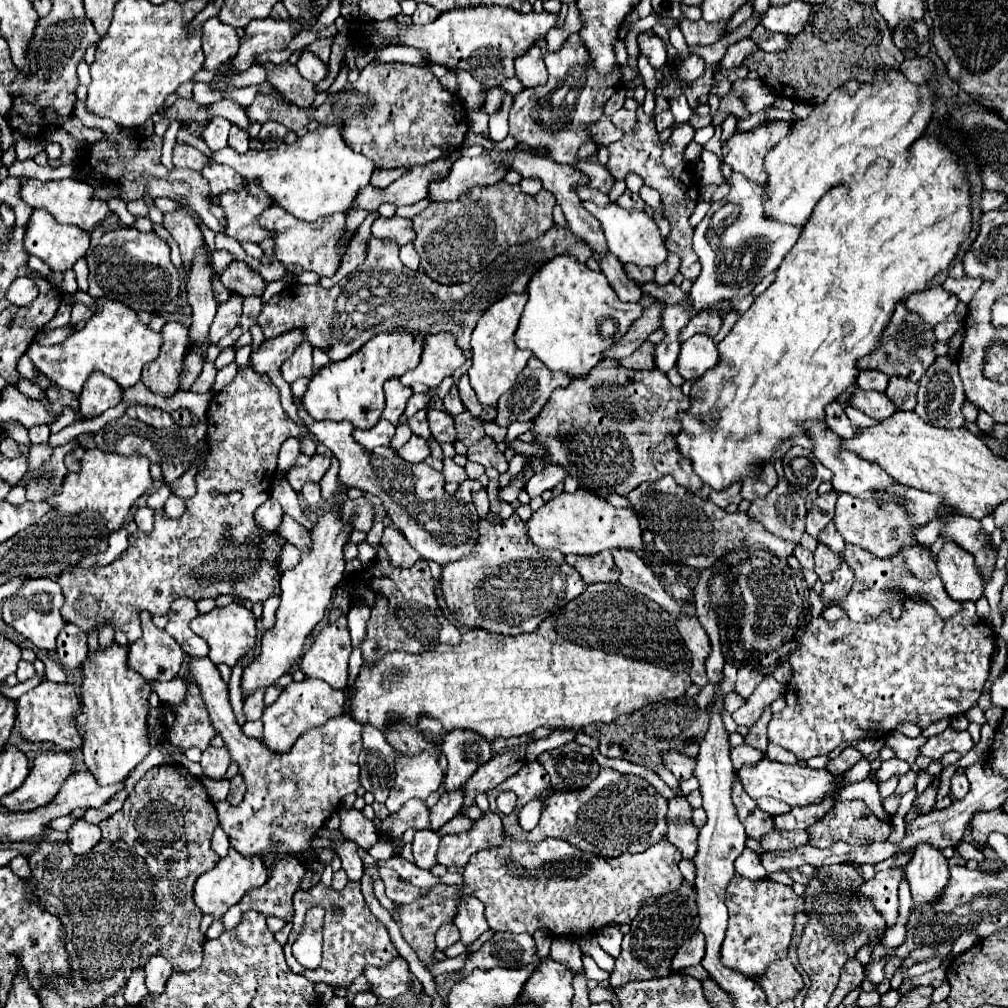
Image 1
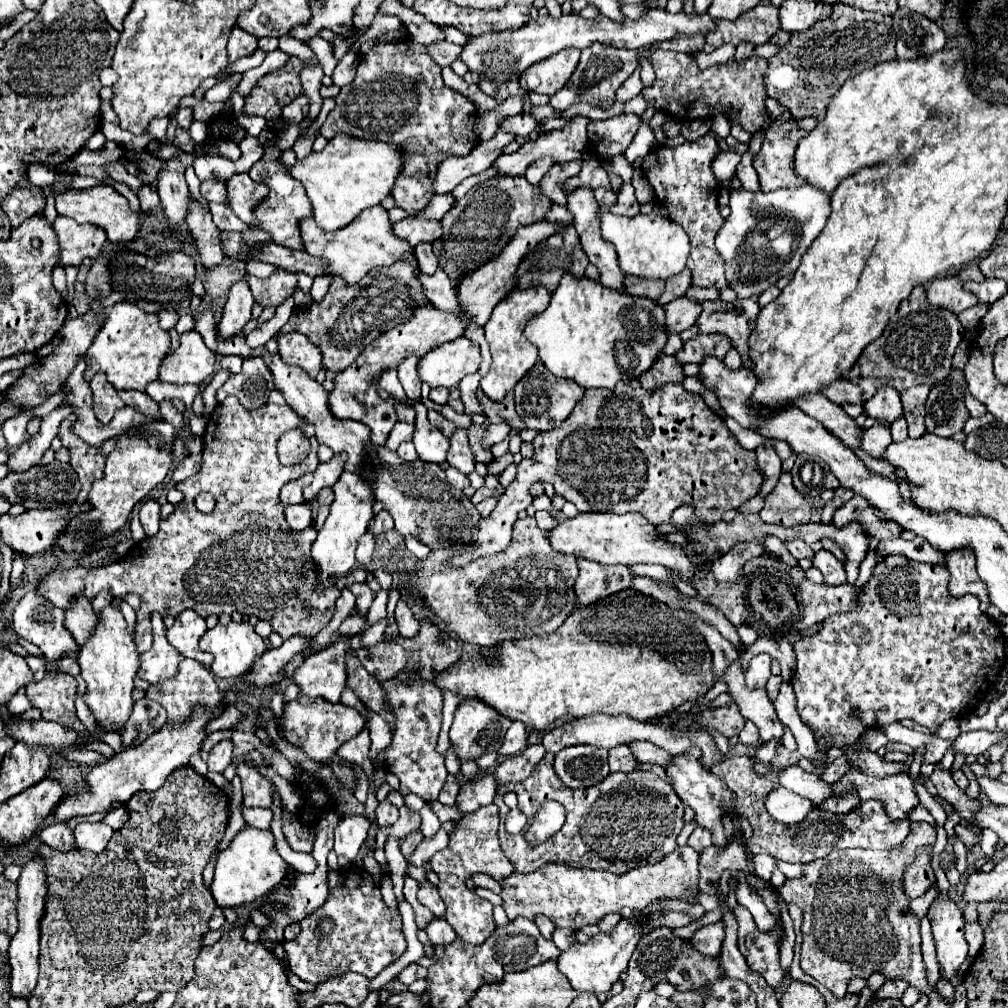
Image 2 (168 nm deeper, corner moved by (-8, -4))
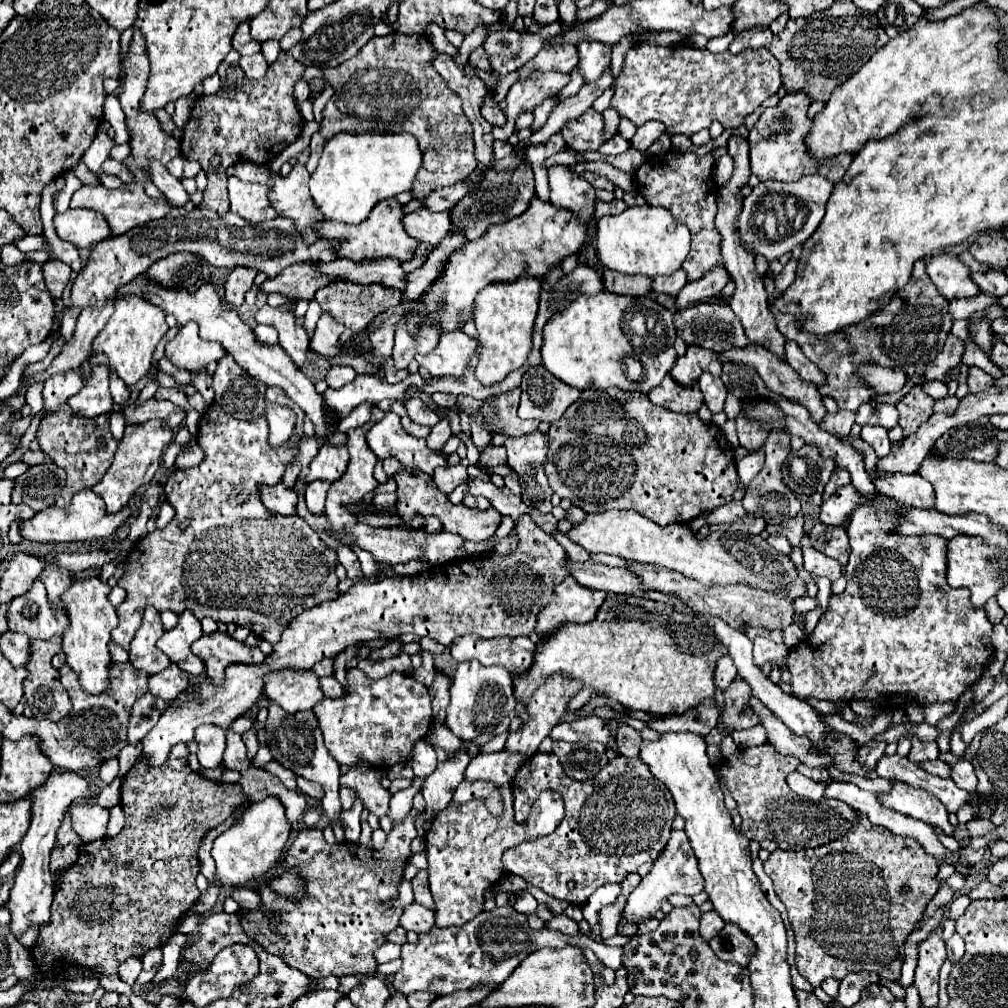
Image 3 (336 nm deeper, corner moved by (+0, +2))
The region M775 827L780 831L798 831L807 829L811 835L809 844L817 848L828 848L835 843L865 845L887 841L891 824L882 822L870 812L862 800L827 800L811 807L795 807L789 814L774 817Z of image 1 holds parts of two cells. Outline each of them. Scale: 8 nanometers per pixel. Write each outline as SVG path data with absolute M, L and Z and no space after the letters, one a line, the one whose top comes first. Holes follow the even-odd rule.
M833 800L834 809L825 818L811 824L807 831L811 835L809 844L817 848L828 848L835 843L845 842L850 845L865 845L887 841L891 824L882 822L870 812L862 800Z
M833 800L813 804L811 807L795 807L789 814L774 817L775 827L780 831L805 830L825 818L831 809L834 809Z

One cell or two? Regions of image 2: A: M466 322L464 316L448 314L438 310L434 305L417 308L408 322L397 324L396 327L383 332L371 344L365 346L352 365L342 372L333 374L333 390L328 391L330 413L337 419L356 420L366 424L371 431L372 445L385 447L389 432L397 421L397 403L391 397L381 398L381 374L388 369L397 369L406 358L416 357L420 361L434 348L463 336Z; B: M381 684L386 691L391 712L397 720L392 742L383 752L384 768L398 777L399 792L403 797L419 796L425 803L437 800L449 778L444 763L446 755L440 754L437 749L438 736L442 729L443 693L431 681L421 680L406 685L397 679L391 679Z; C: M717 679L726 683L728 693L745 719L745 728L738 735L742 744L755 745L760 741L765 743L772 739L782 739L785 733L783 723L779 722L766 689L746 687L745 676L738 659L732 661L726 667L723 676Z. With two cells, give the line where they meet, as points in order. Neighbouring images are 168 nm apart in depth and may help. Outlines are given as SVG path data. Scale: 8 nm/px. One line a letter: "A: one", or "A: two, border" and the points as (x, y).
A: one
B: one
C: two, border (745, 719), (747, 718), (756, 726), (761, 740)

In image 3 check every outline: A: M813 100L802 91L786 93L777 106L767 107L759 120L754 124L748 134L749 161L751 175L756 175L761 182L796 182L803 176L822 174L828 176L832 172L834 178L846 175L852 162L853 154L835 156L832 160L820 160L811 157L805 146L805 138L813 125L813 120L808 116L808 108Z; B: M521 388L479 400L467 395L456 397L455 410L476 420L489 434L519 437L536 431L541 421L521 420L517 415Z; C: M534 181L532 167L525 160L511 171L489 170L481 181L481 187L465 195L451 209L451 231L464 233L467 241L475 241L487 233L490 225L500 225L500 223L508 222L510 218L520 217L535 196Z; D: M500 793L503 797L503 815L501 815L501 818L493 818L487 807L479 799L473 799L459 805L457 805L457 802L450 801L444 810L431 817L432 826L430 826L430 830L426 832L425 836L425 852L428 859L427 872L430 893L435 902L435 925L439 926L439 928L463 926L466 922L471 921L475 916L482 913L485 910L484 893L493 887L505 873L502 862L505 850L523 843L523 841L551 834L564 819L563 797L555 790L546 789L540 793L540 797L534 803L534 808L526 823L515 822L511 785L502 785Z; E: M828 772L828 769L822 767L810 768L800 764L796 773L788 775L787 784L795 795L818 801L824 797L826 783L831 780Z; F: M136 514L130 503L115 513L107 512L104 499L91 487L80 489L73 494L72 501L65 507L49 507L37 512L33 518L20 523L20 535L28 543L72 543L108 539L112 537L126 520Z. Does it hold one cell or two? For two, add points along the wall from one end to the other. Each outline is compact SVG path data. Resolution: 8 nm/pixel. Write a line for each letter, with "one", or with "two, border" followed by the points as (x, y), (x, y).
A: one
B: one
C: one
D: one
E: two, border (796, 773), (801, 773), (811, 779), (825, 783)
F: one

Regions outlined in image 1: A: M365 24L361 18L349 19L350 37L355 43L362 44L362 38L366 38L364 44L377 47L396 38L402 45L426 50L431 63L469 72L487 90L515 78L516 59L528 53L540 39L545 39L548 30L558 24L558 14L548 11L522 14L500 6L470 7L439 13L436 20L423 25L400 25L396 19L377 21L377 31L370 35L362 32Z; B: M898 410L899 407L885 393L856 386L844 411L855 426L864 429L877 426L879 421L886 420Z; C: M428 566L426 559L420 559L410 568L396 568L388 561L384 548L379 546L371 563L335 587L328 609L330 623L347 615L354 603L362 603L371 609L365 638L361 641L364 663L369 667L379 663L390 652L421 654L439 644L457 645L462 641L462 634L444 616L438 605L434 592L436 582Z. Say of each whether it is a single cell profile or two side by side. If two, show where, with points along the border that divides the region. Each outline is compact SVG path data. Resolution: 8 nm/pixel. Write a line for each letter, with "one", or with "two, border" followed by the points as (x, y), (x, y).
A: one
B: two, border (848, 404), (863, 412), (878, 421)
C: one

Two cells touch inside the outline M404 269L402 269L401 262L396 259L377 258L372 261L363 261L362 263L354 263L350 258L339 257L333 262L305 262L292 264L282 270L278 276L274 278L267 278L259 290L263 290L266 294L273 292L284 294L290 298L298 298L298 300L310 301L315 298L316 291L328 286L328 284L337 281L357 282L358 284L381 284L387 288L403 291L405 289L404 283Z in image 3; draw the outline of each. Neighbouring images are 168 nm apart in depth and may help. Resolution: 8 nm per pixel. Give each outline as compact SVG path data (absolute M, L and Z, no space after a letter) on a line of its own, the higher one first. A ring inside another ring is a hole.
M339 257L333 262L320 262L318 267L323 274L345 277L347 282L381 284L399 291L405 289L406 273L396 259L377 258L357 264L350 258Z
M305 262L292 264L282 270L278 276L267 278L259 290L268 295L278 292L286 297L310 301L315 298L316 291L324 286L345 280L345 277L323 274L317 263Z

